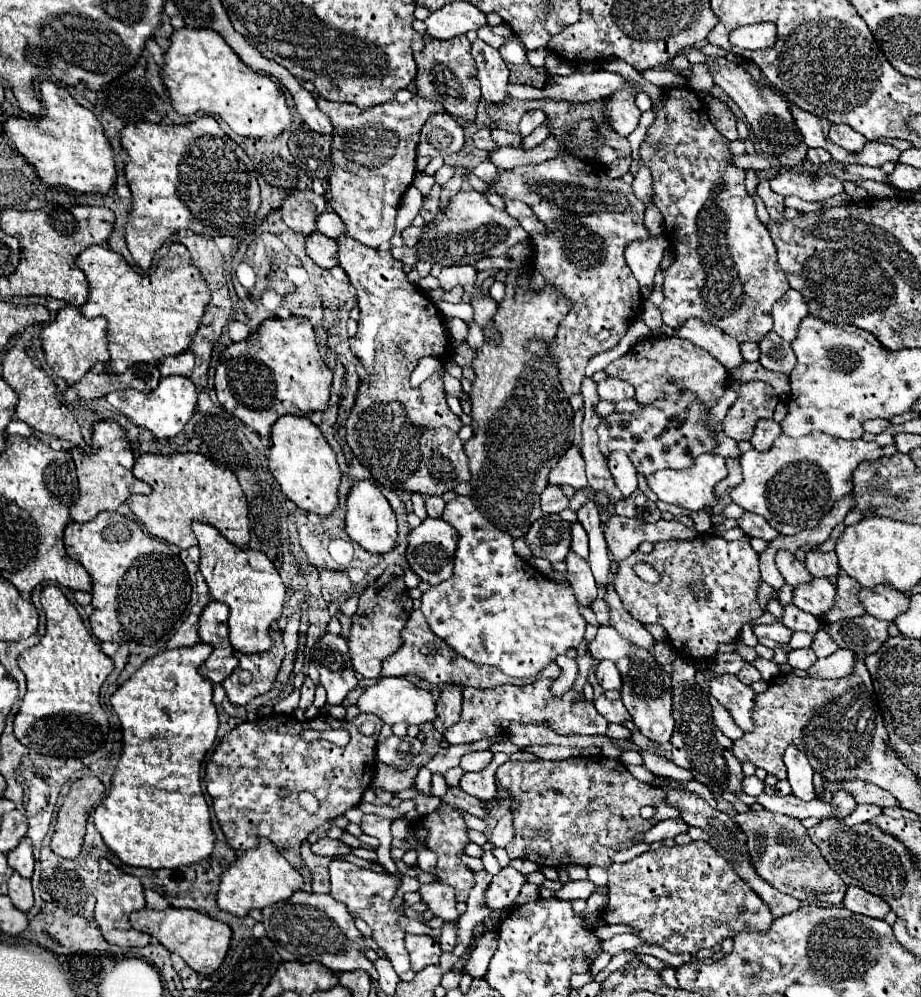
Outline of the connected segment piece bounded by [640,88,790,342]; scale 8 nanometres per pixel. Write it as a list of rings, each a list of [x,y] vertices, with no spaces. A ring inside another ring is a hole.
[[[662,88],[660,100],[660,104],[652,102],[656,120],[648,126],[640,146],[640,160],[652,172],[654,204],[664,216],[664,236],[674,248],[674,262],[662,270],[662,320],[670,328],[680,328],[694,316],[718,326],[738,342],[760,342],[772,330],[772,304],[790,288],[776,262],[776,246],[758,220],[754,200],[744,188],[744,170],[730,162],[728,140],[708,120],[706,102],[690,88]]]

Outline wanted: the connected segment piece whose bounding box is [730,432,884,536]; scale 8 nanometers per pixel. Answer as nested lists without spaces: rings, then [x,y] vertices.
[[[810,432],[802,438],[780,434],[768,452],[752,448],[740,456],[744,480],[730,490],[730,496],[740,508],[764,516],[780,534],[792,536],[814,528],[834,502],[852,490],[852,472],[860,462],[882,456],[882,448],[876,442],[842,440],[824,432]]]

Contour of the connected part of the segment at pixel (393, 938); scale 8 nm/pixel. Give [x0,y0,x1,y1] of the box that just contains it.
[328,860,410,974]

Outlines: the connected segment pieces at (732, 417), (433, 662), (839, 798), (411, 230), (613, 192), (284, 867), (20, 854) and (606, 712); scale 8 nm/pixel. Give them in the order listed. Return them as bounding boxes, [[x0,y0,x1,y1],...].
[[722,382,778,442],[382,610,506,688],[832,792,856,818],[402,226,424,246],[488,154,650,396],[216,838,304,916],[6,836,34,878],[594,696,630,724]]

